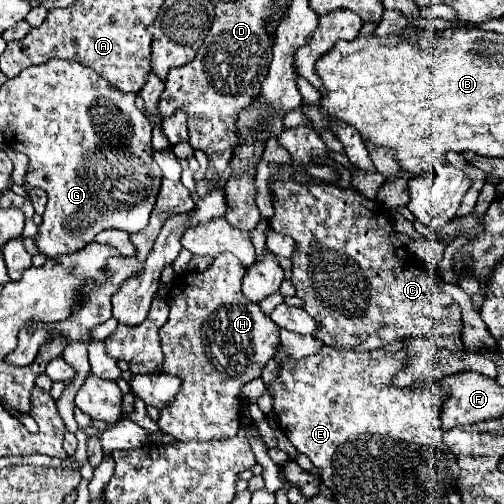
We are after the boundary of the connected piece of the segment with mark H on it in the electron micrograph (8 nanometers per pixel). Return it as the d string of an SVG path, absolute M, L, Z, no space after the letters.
M221 254L203 272L187 272L173 280L167 294L167 304L171 308L169 320L161 326L161 348L165 362L161 372L179 376L183 386L177 400L165 408L159 418L159 428L171 434L175 440L223 440L231 438L239 430L239 404L243 402L239 390L253 378L259 378L267 360L275 356L279 346L279 328L273 320L251 300L245 300L241 292L241 280L245 268L233 254Z

